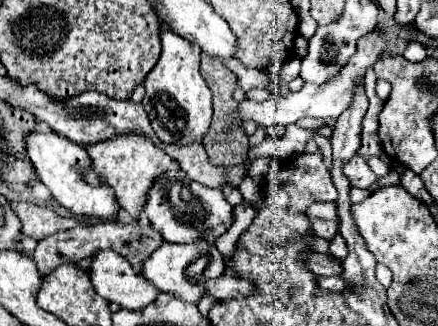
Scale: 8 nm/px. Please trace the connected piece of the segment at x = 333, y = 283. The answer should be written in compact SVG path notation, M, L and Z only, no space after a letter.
M320 276L318 277L318 286L320 286L320 290L324 290L324 292L330 292L330 290L343 291L349 288L349 285L345 282L345 280L339 276Z

